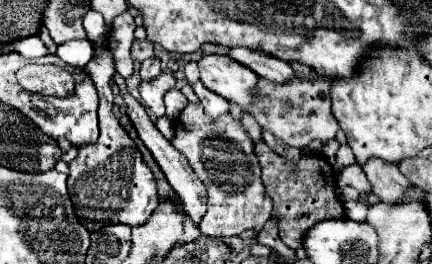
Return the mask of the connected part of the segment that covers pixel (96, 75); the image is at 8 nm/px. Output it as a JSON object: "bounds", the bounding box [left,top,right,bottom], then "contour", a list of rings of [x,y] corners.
{"bounds":[68,50,160,232],"contour":[[[104,50],[102,54],[92,58],[84,70],[92,78],[100,96],[100,108],[98,108],[100,138],[94,144],[78,148],[80,150],[78,158],[70,162],[68,194],[72,198],[76,216],[90,232],[100,230],[112,222],[140,226],[144,224],[144,220],[148,220],[148,216],[152,216],[156,204],[160,204],[160,198],[156,194],[156,180],[150,168],[144,164],[140,150],[130,140],[126,130],[118,124],[118,118],[112,114],[114,94],[108,86],[112,74],[116,72],[112,62],[112,52]]]}

